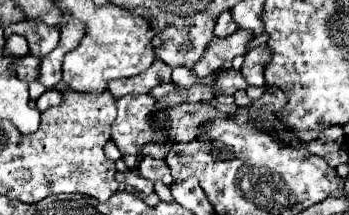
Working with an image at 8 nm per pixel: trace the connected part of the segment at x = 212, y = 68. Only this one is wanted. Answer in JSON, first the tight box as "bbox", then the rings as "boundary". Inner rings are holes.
{"bbox":[192,30,254,78],"boundary":[[[238,30],[238,32],[234,32],[228,38],[214,38],[210,42],[210,46],[206,48],[204,58],[192,70],[200,78],[206,78],[206,76],[218,72],[226,60],[232,60],[236,56],[244,56],[246,54],[246,46],[252,40],[254,40],[254,34],[250,34],[246,30]]]}

